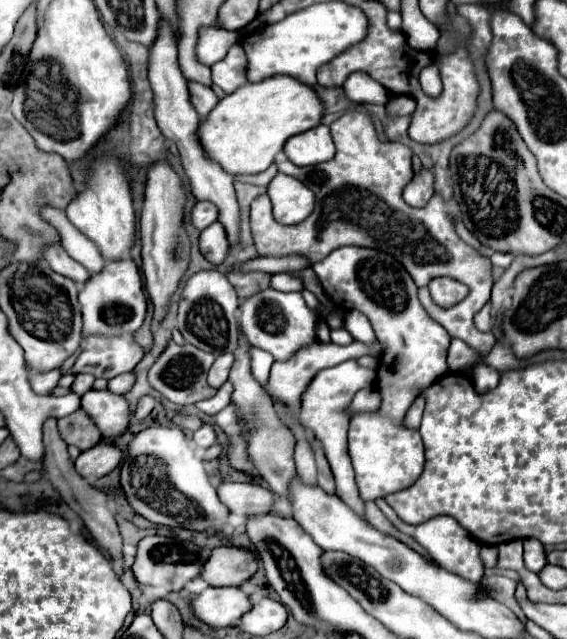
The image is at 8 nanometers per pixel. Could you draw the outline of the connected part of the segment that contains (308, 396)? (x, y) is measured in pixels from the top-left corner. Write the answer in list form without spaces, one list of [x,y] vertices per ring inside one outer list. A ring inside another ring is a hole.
[[[347,359],[335,367],[323,369],[317,373],[317,377],[311,381],[311,385],[307,387],[307,391],[303,393],[301,399],[301,409],[299,409],[299,421],[303,427],[309,427],[315,437],[323,443],[323,451],[325,457],[331,465],[331,471],[335,475],[335,483],[337,483],[337,493],[339,497],[345,499],[345,503],[357,513],[363,515],[363,499],[359,497],[359,491],[355,487],[355,479],[353,479],[353,467],[349,461],[349,453],[347,453],[347,433],[343,433],[343,409],[351,403],[353,395],[363,389],[363,387],[371,387],[377,379],[375,369],[367,369],[355,363],[355,359]]]

